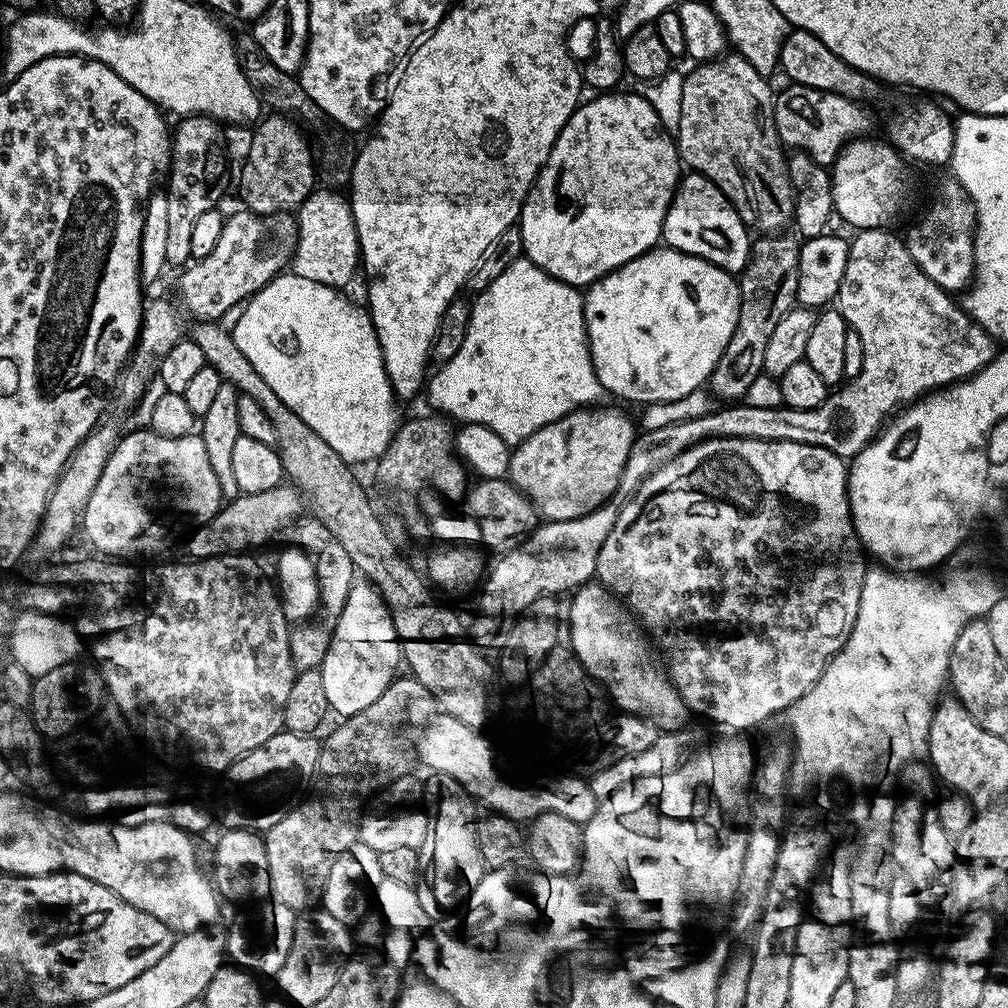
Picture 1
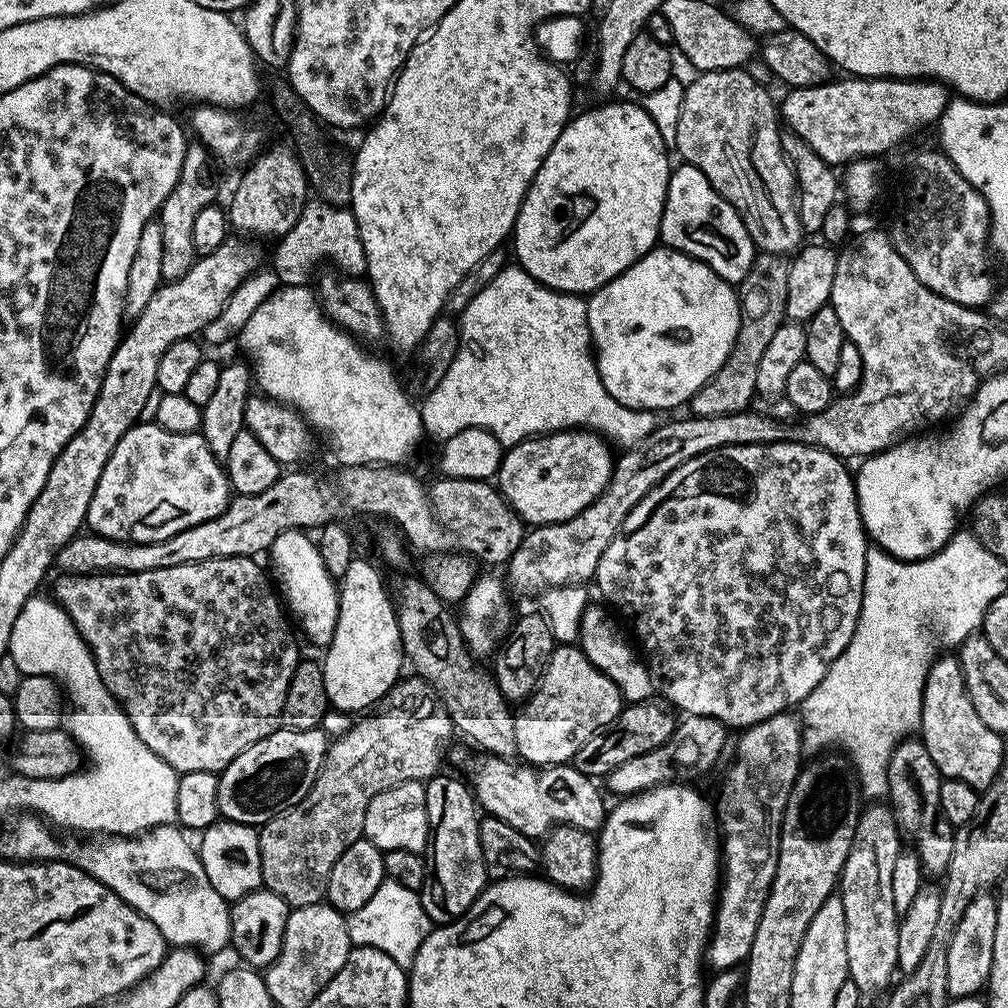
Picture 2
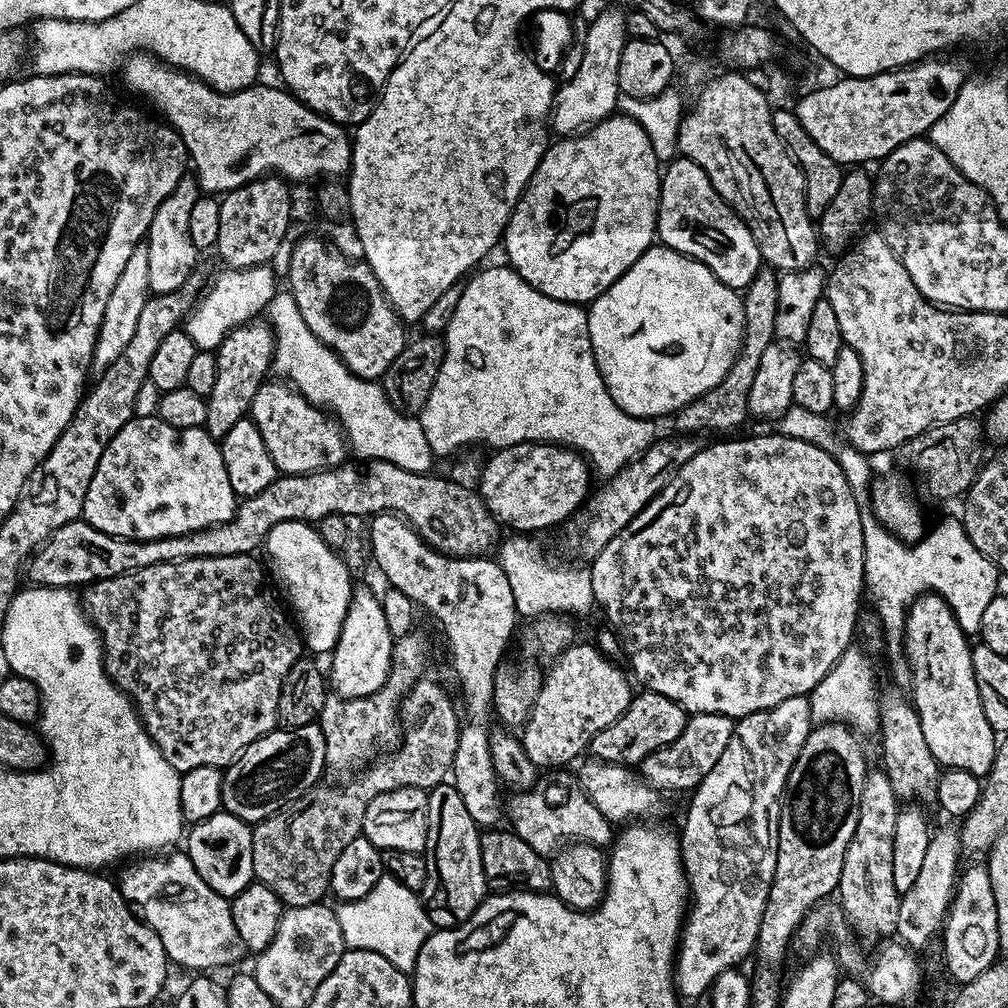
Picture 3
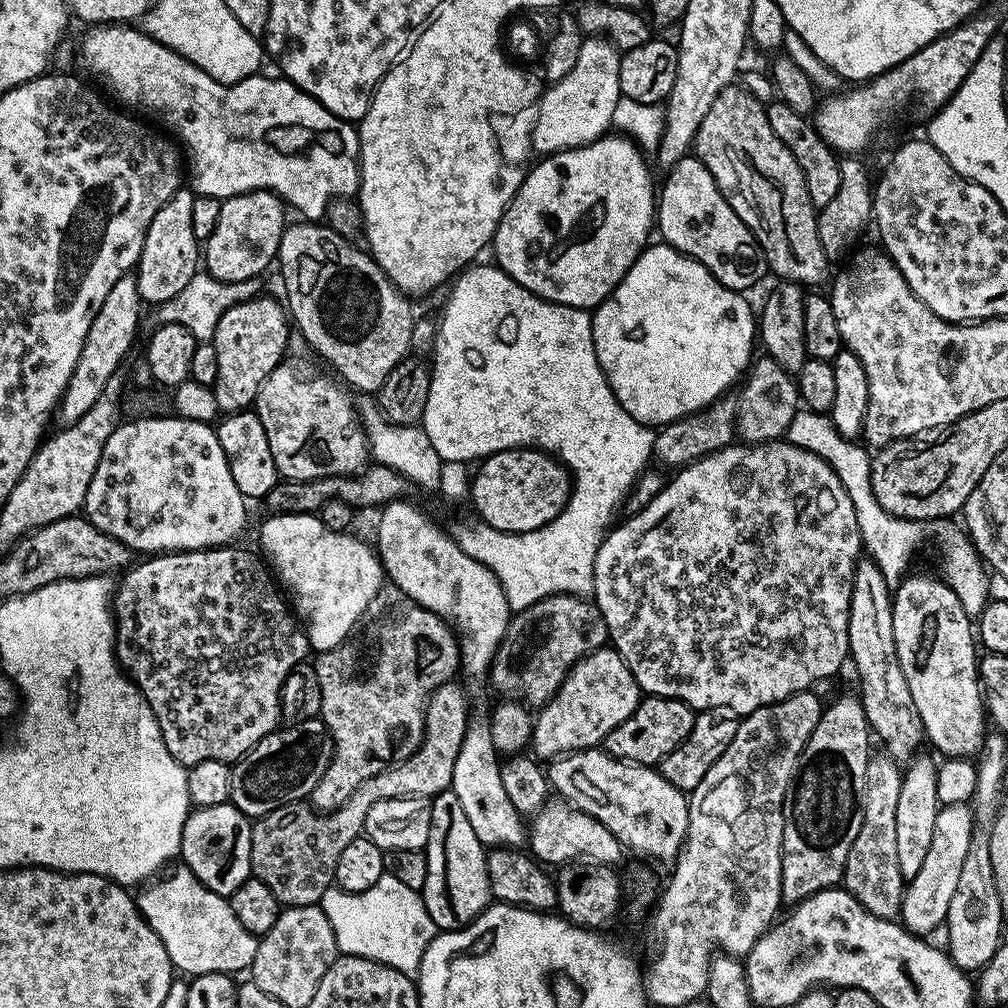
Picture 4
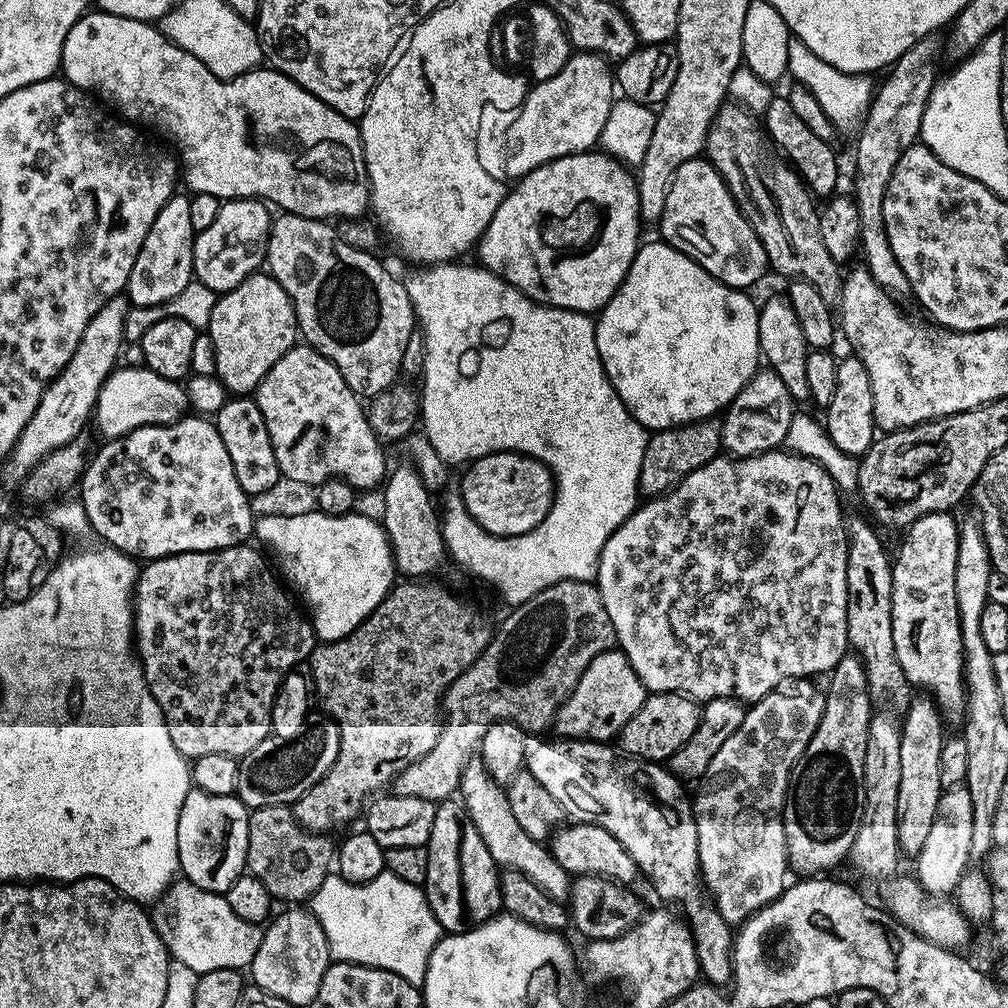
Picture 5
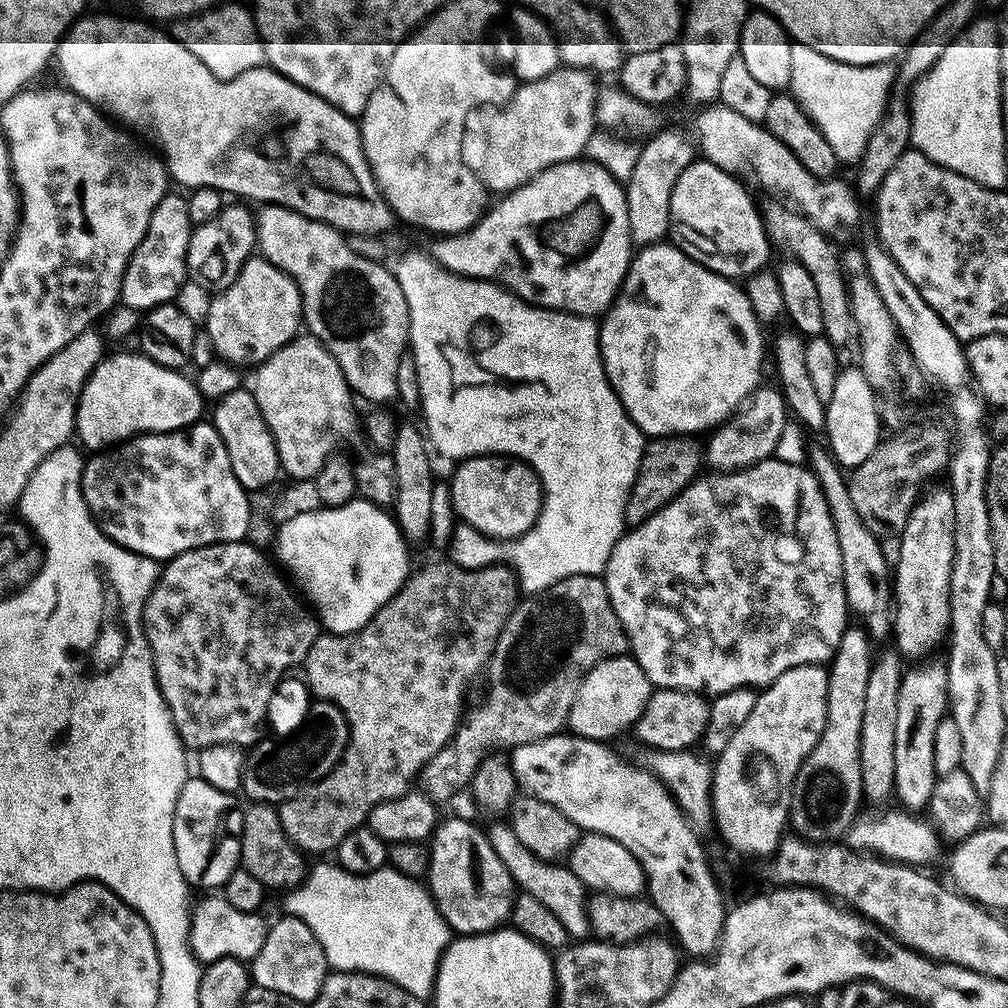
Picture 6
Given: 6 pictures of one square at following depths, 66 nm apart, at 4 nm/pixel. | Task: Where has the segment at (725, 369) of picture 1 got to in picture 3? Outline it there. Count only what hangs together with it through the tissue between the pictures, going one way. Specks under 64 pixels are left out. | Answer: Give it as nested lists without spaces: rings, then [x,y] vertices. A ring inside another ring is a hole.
[[[762,270],[743,289],[742,299],[744,301],[744,337],[740,343],[740,349],[736,355],[736,361],[730,366],[730,370],[726,374],[726,378],[722,378],[722,382],[718,382],[718,386],[714,386],[710,390],[706,390],[706,394],[702,394],[693,404],[688,404],[685,408],[675,413],[677,433],[680,434],[696,434],[692,432],[724,432],[720,434],[732,434],[735,428],[740,428],[744,424],[744,420],[749,419],[748,403],[750,402],[750,389],[752,389],[754,378],[758,371],[758,362],[762,362],[762,354],[766,351],[766,346],[774,343],[776,331],[774,330],[774,314],[778,308],[778,276],[775,271]]]

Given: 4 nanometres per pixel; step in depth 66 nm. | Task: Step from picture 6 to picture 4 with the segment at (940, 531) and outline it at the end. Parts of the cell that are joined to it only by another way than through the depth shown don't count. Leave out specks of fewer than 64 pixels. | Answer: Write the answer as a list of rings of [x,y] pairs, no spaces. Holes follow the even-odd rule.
[[[905,575],[895,585],[892,598],[894,646],[898,646],[898,662],[902,662],[902,674],[906,674],[914,706],[918,706],[918,718],[924,727],[927,743],[932,743],[944,758],[975,757],[984,744],[986,709],[978,679],[978,640],[974,635],[973,617],[962,610],[962,602],[939,575],[912,575]]]

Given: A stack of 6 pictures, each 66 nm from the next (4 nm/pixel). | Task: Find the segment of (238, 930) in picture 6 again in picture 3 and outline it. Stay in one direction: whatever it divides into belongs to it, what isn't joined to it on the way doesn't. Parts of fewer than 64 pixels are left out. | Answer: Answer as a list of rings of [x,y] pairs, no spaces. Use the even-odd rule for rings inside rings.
[[[169,853],[167,859],[163,856],[148,856],[133,861],[126,872],[126,885],[122,884],[120,888],[123,896],[139,910],[144,922],[159,934],[169,961],[175,965],[178,963],[186,968],[194,968],[192,970],[196,972],[208,972],[245,956],[244,943],[234,928],[229,899],[218,895],[202,881],[202,876],[195,870],[187,853],[174,853]]]

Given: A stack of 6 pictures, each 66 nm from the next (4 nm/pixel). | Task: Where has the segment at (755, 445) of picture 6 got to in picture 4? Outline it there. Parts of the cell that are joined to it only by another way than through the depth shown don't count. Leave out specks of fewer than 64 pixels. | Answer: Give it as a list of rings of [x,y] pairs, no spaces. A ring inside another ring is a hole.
[[[758,360],[747,369],[744,389],[738,392],[736,401],[736,435],[746,444],[767,444],[781,439],[787,433],[800,404],[793,373],[787,372],[773,360]]]

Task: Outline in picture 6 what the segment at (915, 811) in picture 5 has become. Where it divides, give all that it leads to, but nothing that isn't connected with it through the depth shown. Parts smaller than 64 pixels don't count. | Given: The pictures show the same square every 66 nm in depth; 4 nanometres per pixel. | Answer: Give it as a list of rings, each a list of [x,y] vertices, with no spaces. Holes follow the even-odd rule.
[[[928,658],[905,671],[898,690],[898,722],[894,729],[894,796],[904,810],[928,808],[937,782],[934,770],[934,734],[938,722],[946,719],[948,707],[948,669],[945,661]]]

